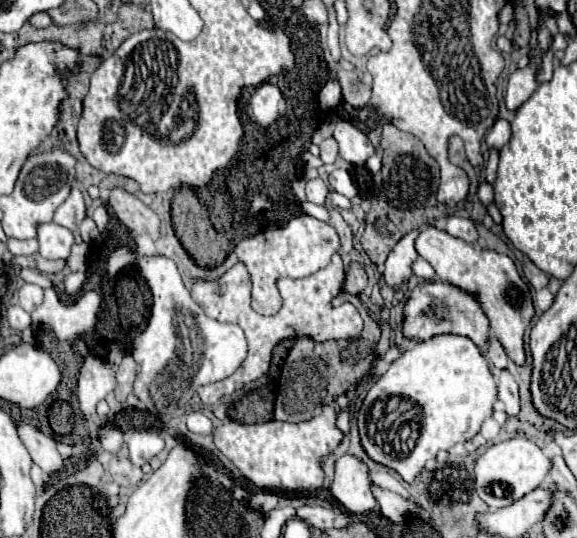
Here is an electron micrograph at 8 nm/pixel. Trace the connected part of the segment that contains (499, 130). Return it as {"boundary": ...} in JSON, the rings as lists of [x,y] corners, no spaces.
{"boundary":[[[497,119],[487,133],[487,145],[501,149],[511,137],[511,123],[507,119]]]}

